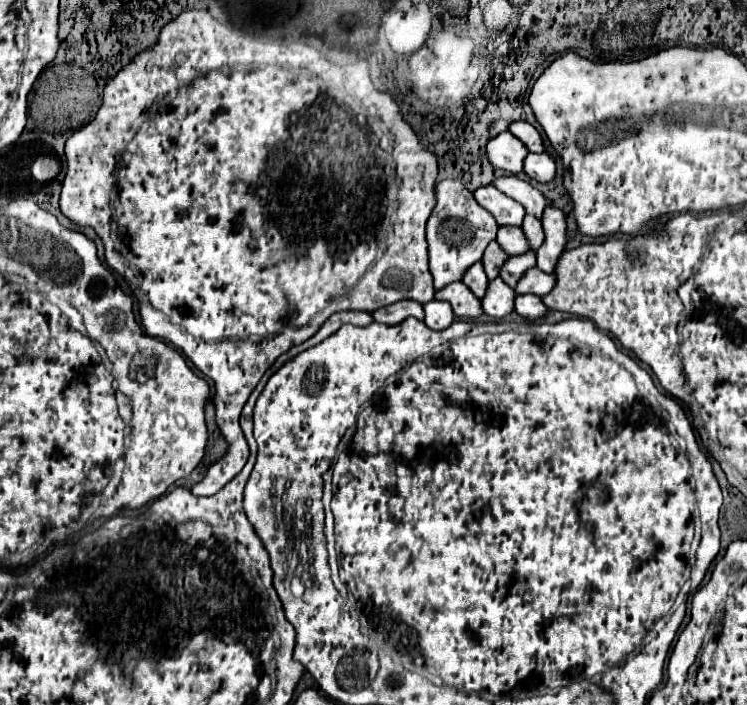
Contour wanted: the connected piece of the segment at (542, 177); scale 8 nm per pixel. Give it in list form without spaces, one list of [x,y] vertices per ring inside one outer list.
[[[529,153],[523,161],[523,173],[539,183],[549,183],[555,177],[555,161],[547,153]]]

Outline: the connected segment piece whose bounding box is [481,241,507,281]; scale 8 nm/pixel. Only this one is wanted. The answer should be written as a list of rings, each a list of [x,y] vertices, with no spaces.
[[[491,241],[491,243],[487,245],[487,251],[483,253],[483,259],[481,259],[489,281],[499,275],[499,269],[501,269],[501,265],[505,263],[505,259],[507,259],[507,253],[505,253],[495,241]]]

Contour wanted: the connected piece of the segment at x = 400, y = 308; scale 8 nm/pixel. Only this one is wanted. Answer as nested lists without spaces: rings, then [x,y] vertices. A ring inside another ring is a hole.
[[[399,301],[387,307],[381,307],[377,311],[371,313],[375,321],[383,323],[383,325],[397,325],[407,317],[415,317],[415,319],[423,319],[423,307],[415,301]]]

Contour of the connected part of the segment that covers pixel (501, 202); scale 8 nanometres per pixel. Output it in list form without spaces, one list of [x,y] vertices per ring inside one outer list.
[[[487,185],[487,187],[479,187],[475,193],[475,199],[479,201],[481,207],[485,207],[499,225],[521,225],[523,217],[525,217],[525,209],[509,199],[507,195],[503,195],[501,191],[497,191],[495,187]]]

